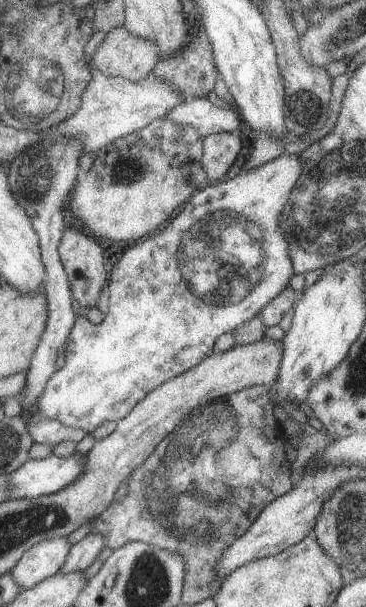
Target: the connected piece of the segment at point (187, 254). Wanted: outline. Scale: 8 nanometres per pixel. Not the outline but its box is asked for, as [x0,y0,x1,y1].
[30,154,303,434]

